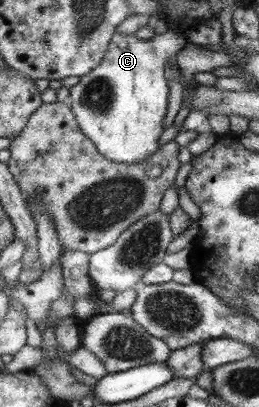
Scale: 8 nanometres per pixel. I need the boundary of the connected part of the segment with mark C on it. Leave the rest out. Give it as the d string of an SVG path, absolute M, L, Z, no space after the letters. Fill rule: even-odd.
M169 30L163 35L147 41L137 39L133 34L118 35L115 33L107 49L106 57L90 73L80 76L77 84L71 86L69 96L71 109L77 119L79 130L94 143L97 151L104 158L124 164L137 164L158 152L157 140L163 129L162 119L167 107L167 84L165 81L165 61L174 58L175 54L183 50L185 36Z

